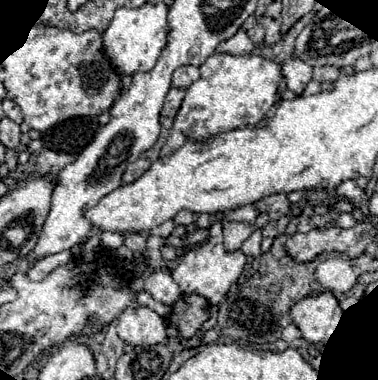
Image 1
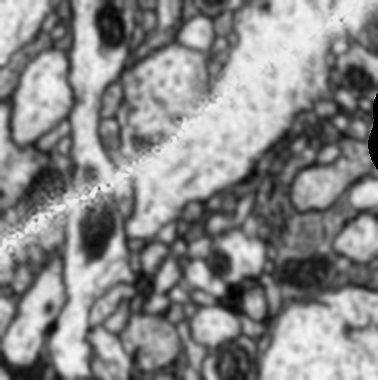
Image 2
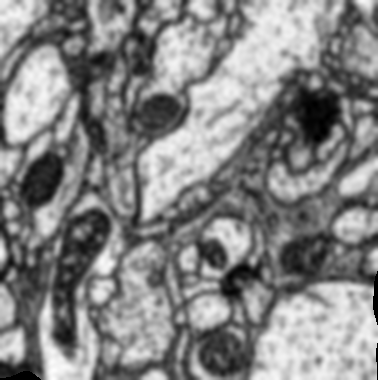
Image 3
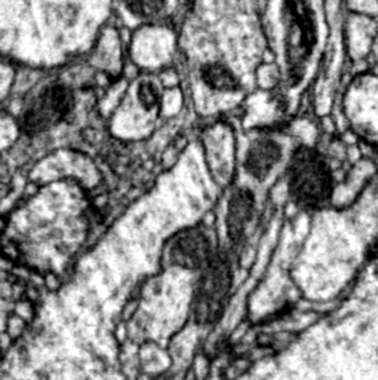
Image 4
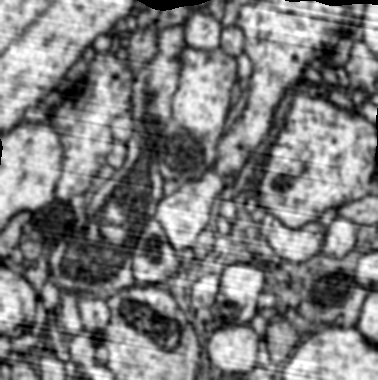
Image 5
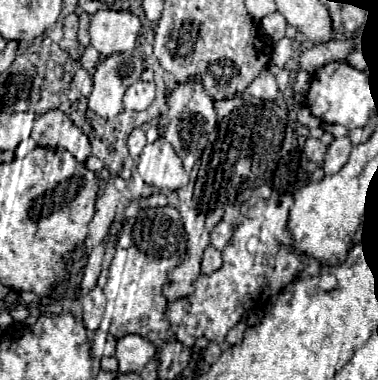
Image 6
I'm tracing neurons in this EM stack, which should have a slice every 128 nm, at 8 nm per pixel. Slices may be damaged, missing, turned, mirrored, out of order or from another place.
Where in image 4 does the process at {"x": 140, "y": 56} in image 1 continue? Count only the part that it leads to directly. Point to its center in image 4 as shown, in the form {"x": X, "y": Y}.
{"x": 338, "y": 240}

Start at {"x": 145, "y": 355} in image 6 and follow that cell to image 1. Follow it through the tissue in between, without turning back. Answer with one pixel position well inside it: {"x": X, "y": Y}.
{"x": 298, "y": 74}

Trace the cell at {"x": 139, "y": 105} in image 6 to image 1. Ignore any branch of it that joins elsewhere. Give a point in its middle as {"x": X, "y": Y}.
{"x": 159, "y": 285}

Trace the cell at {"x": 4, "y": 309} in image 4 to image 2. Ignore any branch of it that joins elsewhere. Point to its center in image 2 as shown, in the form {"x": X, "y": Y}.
{"x": 367, "y": 74}

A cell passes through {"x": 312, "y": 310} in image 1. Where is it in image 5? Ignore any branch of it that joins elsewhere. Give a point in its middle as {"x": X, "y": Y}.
{"x": 375, "y": 270}

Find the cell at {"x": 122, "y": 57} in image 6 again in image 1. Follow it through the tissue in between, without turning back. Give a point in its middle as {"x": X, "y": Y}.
{"x": 210, "y": 271}

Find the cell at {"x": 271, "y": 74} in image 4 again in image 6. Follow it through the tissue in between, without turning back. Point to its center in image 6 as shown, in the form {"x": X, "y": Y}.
{"x": 262, "y": 86}

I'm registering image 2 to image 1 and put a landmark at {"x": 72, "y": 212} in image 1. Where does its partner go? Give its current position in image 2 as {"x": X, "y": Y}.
{"x": 94, "y": 251}

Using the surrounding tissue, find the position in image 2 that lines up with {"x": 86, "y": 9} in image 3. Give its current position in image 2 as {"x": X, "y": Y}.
{"x": 81, "y": 33}

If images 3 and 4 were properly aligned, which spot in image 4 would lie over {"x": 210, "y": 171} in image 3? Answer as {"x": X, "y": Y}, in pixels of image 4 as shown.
{"x": 147, "y": 187}

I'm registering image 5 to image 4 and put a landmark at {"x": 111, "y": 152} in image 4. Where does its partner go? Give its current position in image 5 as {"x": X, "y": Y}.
{"x": 262, "y": 247}

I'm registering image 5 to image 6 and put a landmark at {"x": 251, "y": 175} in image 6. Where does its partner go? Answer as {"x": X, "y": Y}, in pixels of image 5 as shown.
{"x": 90, "y": 220}

